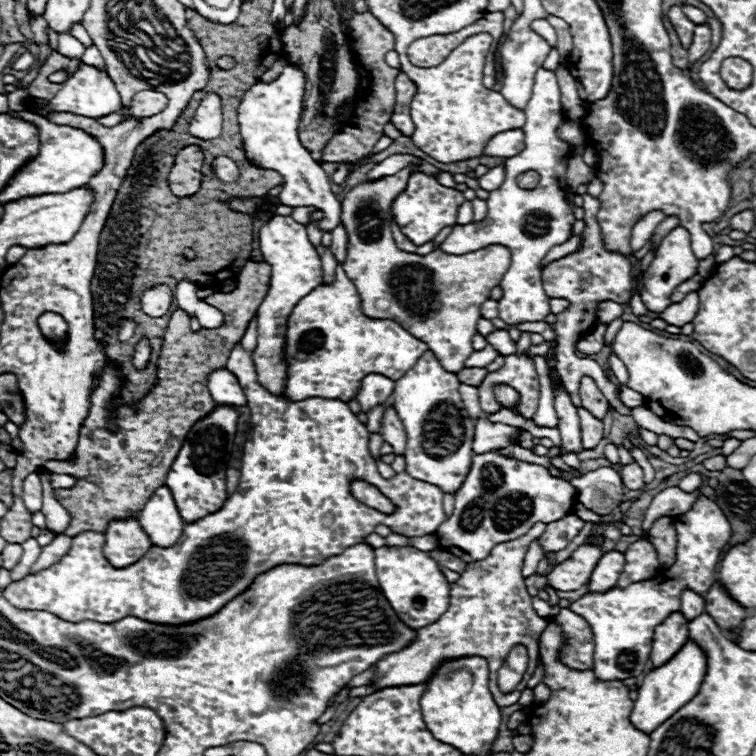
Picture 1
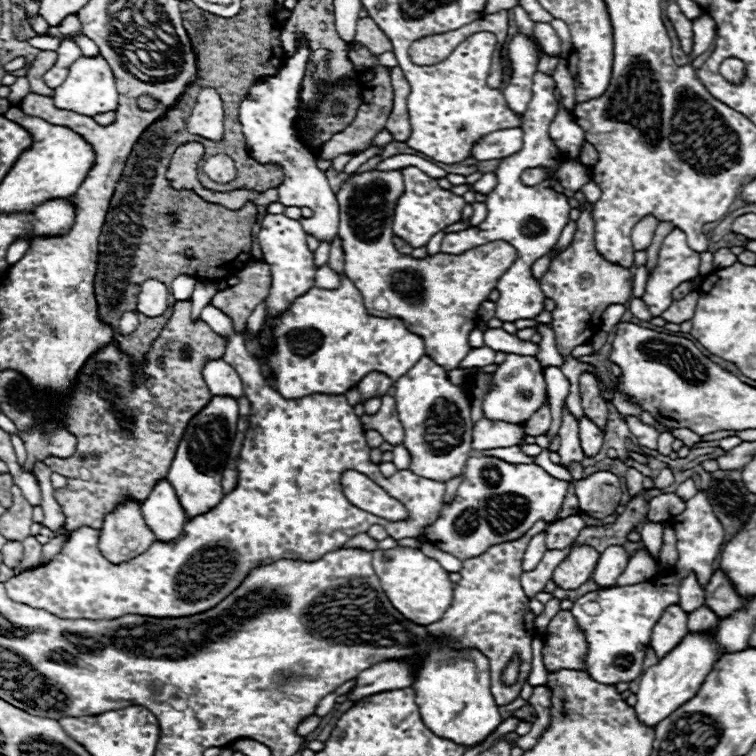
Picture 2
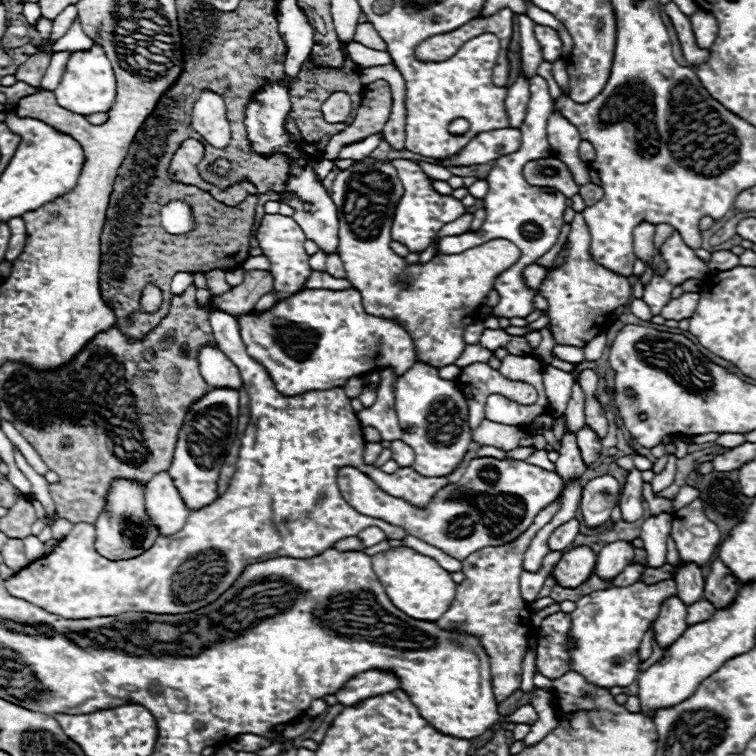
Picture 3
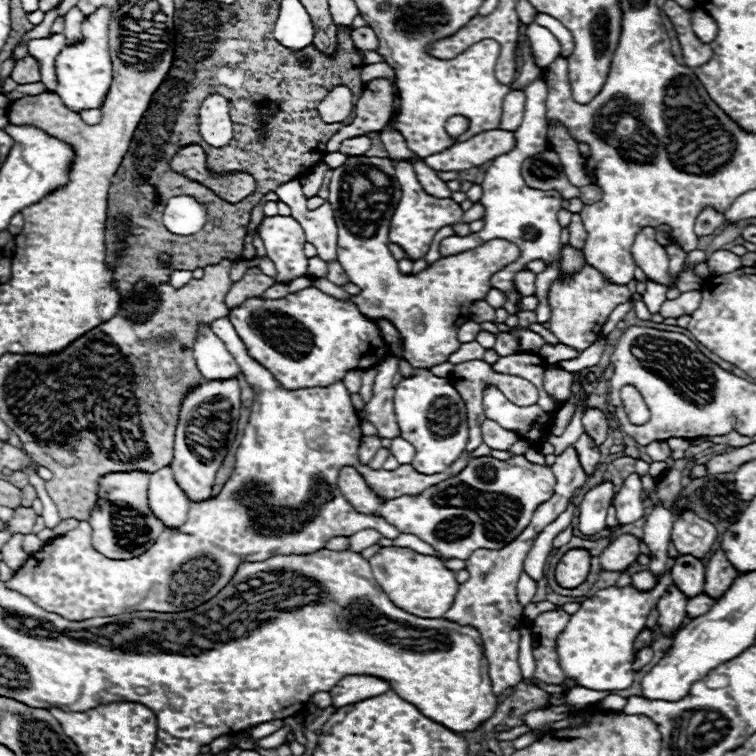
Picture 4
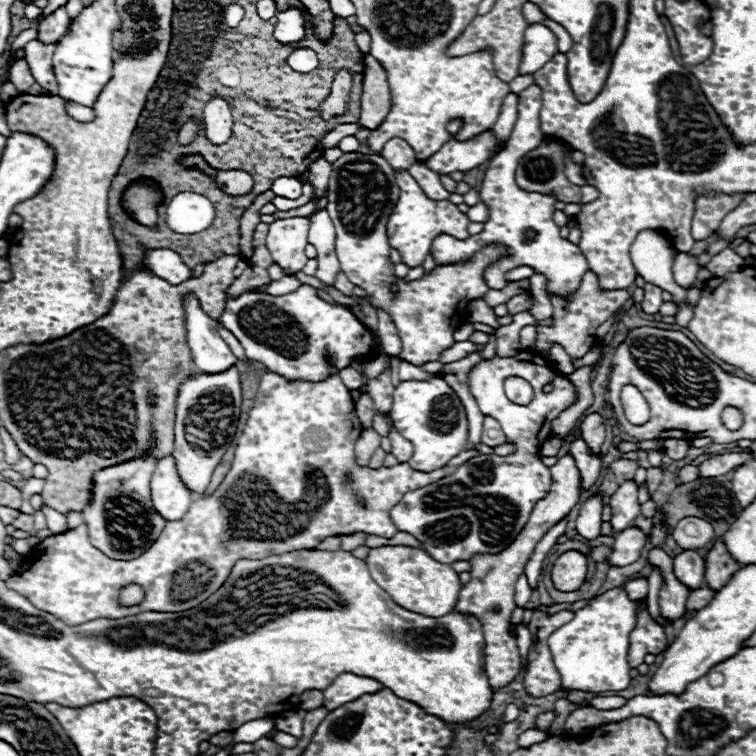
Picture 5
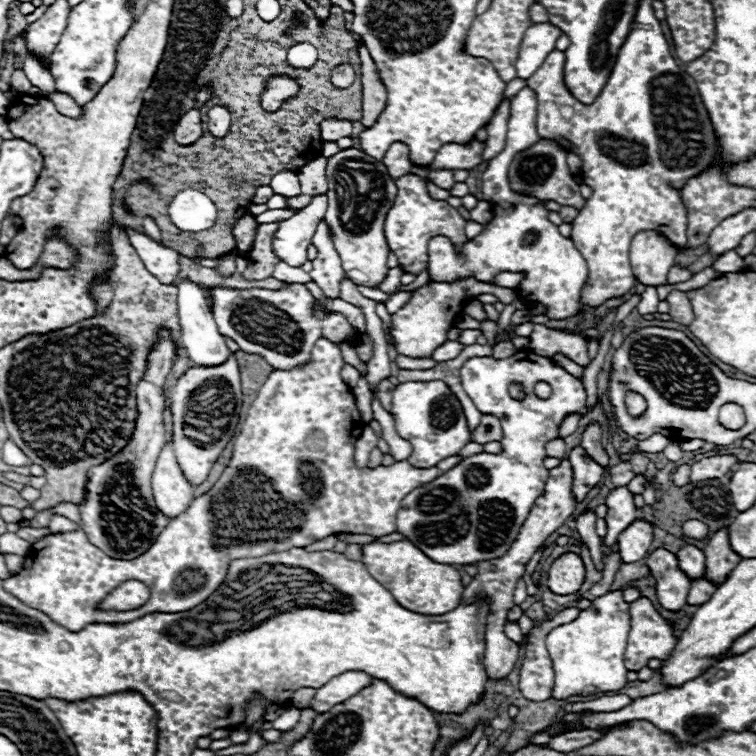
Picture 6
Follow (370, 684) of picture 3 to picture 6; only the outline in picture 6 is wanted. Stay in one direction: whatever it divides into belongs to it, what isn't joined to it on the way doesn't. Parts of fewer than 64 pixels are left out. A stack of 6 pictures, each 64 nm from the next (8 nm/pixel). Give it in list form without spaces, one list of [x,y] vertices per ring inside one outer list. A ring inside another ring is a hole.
[[[344,672],[336,678],[332,678],[324,688],[316,690],[316,698],[312,700],[310,708],[318,710],[318,712],[326,712],[332,706],[336,706],[338,702],[352,698],[354,694],[358,694],[362,688],[366,688],[370,684],[372,684],[372,678],[364,672]]]

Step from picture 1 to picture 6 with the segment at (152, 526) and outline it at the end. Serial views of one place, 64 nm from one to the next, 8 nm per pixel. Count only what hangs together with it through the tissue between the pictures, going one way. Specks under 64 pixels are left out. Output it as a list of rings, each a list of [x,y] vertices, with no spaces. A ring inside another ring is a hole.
[[[166,444],[158,456],[152,474],[152,494],[156,508],[168,518],[176,518],[184,510],[188,510],[190,502],[194,500],[194,488],[180,472],[170,444]]]

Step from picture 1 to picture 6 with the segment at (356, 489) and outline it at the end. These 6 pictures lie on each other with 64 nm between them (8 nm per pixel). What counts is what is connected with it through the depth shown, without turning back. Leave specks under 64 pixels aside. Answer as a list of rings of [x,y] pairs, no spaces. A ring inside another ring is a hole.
[[[519,350],[512,358],[472,358],[462,366],[462,386],[466,394],[470,394],[472,402],[476,402],[476,408],[484,414],[498,416],[502,422],[504,438],[502,454],[474,454],[464,458],[458,466],[442,474],[440,478],[428,482],[428,486],[420,486],[406,494],[402,508],[396,514],[396,526],[398,532],[404,534],[414,546],[424,550],[428,558],[440,564],[476,564],[478,560],[492,560],[502,556],[512,542],[516,540],[524,520],[530,514],[532,504],[538,496],[544,494],[544,486],[548,480],[548,470],[544,468],[542,460],[546,458],[544,446],[546,440],[554,440],[558,436],[558,424],[562,418],[570,412],[582,412],[586,414],[588,408],[584,408],[586,392],[580,384],[580,380],[572,374],[568,374],[564,368],[560,368],[550,358],[540,358],[530,350]],[[510,382],[522,382],[526,384],[526,400],[514,400],[508,396],[508,384]],[[538,382],[548,382],[552,386],[552,396],[542,400],[534,394],[534,386]]]

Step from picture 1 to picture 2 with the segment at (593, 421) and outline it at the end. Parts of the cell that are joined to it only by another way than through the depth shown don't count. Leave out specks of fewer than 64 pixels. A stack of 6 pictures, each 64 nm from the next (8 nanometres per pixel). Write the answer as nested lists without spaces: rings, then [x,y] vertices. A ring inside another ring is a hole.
[[[586,416],[580,418],[580,446],[586,456],[598,454],[598,450],[602,446],[602,436],[604,436],[604,432],[590,418],[586,418]]]

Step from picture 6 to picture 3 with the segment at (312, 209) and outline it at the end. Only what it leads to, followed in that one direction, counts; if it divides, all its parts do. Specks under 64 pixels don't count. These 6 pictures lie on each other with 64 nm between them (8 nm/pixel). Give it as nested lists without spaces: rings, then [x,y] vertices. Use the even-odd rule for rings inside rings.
[[[266,214],[260,222],[258,234],[256,234],[260,248],[264,252],[264,256],[270,260],[270,272],[274,278],[274,292],[278,302],[298,294],[300,290],[306,288],[306,280],[312,274],[312,268],[308,264],[310,256],[304,250],[304,242],[306,236],[300,230],[300,226],[290,218],[290,216],[280,216],[280,214]]]

